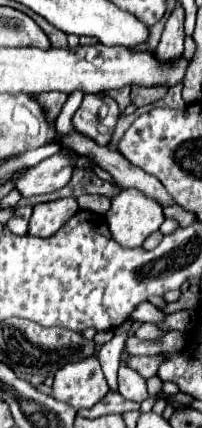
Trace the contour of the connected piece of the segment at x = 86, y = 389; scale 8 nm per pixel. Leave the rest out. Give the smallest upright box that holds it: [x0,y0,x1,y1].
[52,357,108,411]

